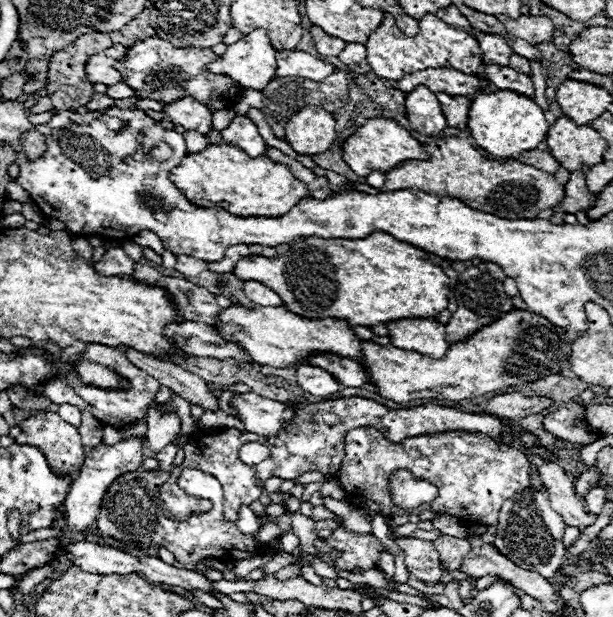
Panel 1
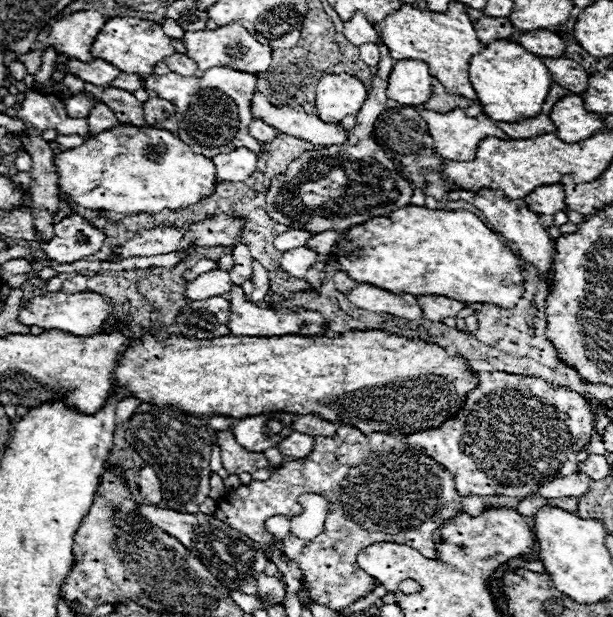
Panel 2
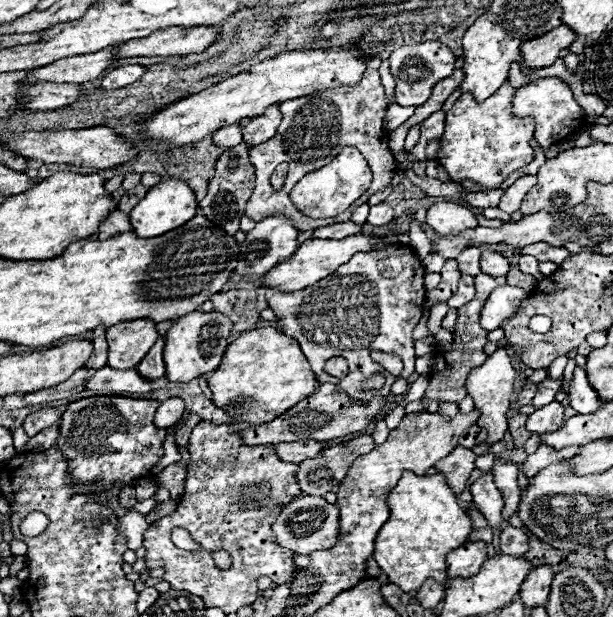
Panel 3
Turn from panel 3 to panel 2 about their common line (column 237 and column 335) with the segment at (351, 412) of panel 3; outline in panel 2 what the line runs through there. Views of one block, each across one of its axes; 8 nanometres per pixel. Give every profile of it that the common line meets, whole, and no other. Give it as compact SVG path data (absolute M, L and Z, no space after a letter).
M304 414L304 416L298 416L298 420L292 424L292 430L308 436L334 436L336 424L322 420L320 416L314 416L314 414Z

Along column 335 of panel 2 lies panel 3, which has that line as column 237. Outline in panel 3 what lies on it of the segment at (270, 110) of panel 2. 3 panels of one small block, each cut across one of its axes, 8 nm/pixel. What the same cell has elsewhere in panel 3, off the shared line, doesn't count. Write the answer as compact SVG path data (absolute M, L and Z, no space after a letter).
M232 124L228 128L220 128L220 132L214 132L214 144L220 148L232 148L242 142L242 126Z

